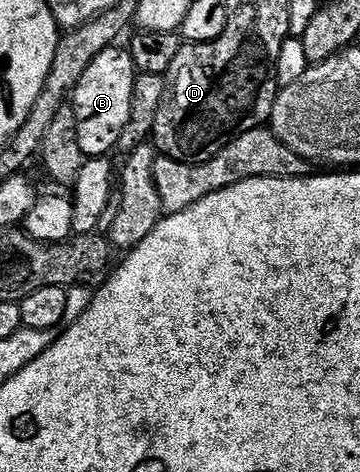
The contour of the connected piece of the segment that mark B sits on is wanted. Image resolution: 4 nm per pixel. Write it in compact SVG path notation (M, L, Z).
M111 47L100 51L88 71L80 75L80 83L72 94L72 104L76 111L76 132L80 134L80 151L87 159L113 154L120 143L120 135L132 115L132 87L136 70L129 48Z

